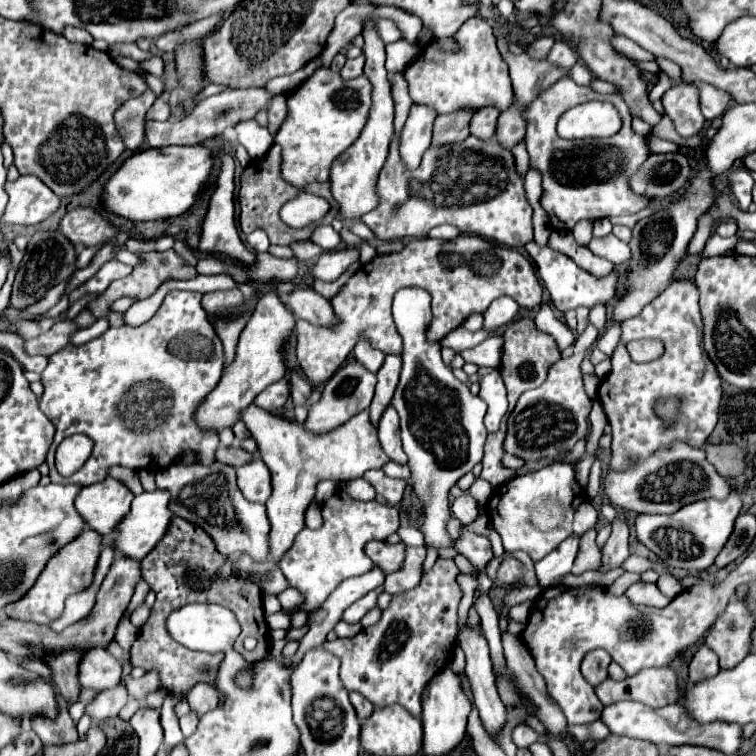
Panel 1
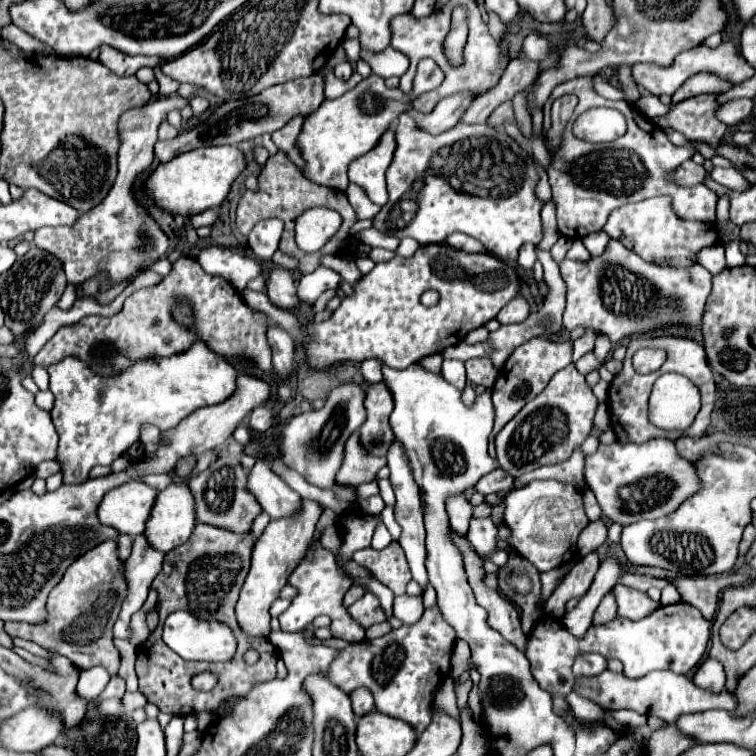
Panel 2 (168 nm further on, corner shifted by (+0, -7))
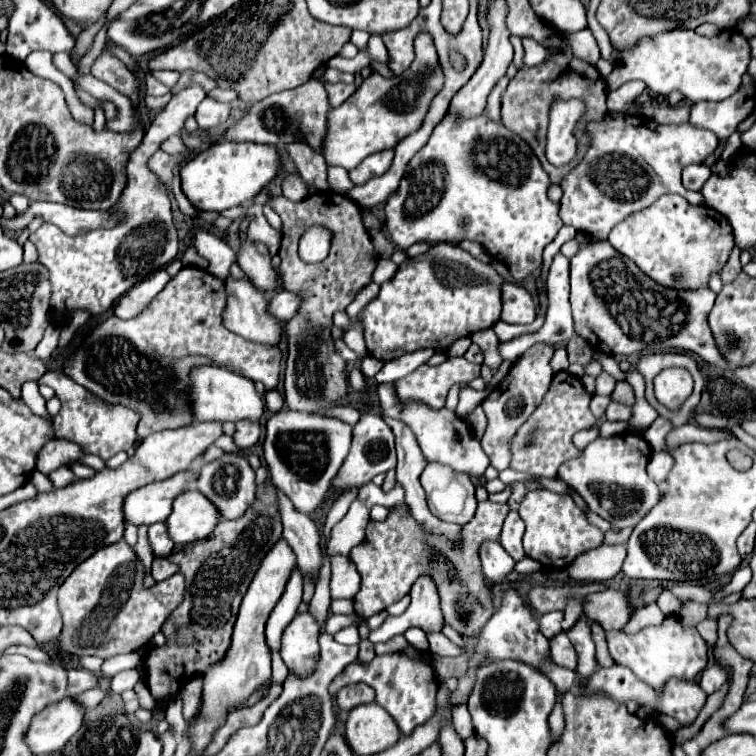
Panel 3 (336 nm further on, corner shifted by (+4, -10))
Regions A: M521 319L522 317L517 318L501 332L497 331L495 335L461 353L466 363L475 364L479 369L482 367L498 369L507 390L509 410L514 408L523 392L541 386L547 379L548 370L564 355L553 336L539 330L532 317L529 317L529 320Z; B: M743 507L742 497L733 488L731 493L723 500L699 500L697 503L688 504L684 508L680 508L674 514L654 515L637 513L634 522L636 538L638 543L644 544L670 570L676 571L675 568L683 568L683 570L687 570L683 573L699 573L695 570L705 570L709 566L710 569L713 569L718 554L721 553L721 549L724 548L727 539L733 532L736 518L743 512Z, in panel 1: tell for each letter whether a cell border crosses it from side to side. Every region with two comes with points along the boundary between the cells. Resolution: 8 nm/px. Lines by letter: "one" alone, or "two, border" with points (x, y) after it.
A: two, border (501, 332), (503, 347), (498, 368)
B: one

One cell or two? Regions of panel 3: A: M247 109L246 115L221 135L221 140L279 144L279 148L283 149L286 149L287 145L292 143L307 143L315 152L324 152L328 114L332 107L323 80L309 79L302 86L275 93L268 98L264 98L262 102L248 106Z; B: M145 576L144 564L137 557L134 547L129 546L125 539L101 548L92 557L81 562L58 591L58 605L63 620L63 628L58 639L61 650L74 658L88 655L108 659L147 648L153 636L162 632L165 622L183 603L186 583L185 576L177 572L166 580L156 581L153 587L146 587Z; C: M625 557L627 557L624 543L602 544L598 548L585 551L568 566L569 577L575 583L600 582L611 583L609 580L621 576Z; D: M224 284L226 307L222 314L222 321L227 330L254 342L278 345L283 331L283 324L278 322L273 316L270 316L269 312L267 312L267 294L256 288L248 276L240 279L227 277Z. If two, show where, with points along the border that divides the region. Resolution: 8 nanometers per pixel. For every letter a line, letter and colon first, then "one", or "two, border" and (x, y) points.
A: one
B: one
C: one
D: one

